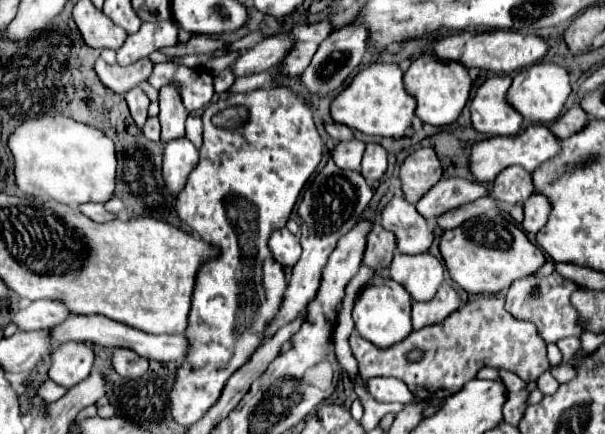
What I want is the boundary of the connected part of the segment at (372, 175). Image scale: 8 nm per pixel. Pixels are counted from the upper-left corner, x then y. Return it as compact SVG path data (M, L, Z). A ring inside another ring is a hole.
M369 143L363 155L363 163L361 163L361 175L367 181L379 181L387 171L387 153L381 145L377 143Z

